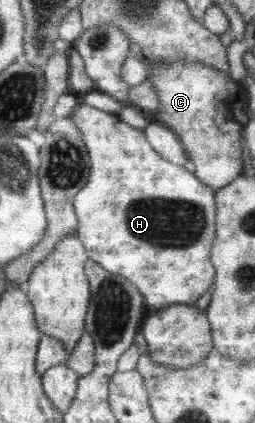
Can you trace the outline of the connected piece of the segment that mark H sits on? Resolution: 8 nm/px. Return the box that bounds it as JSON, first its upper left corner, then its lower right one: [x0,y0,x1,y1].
[71,103,216,310]

